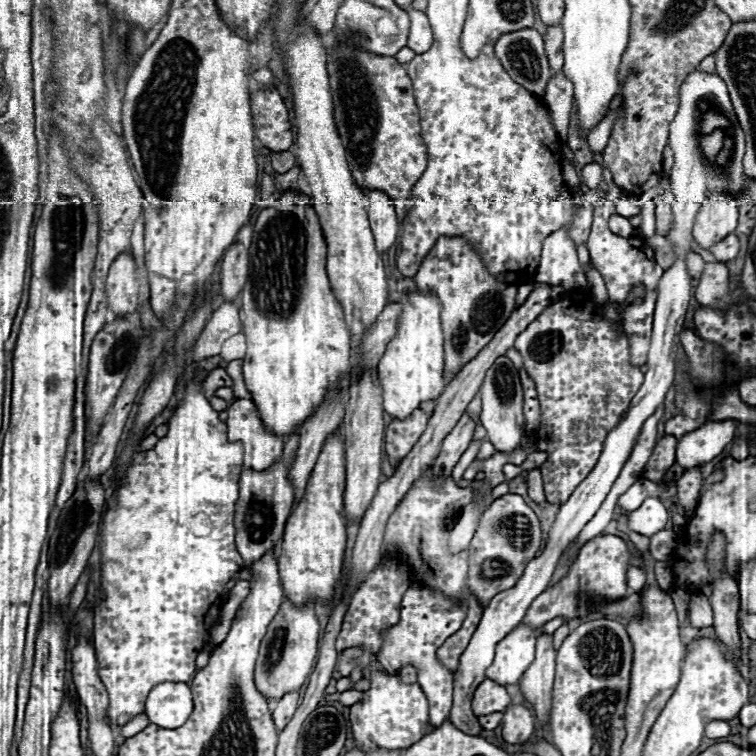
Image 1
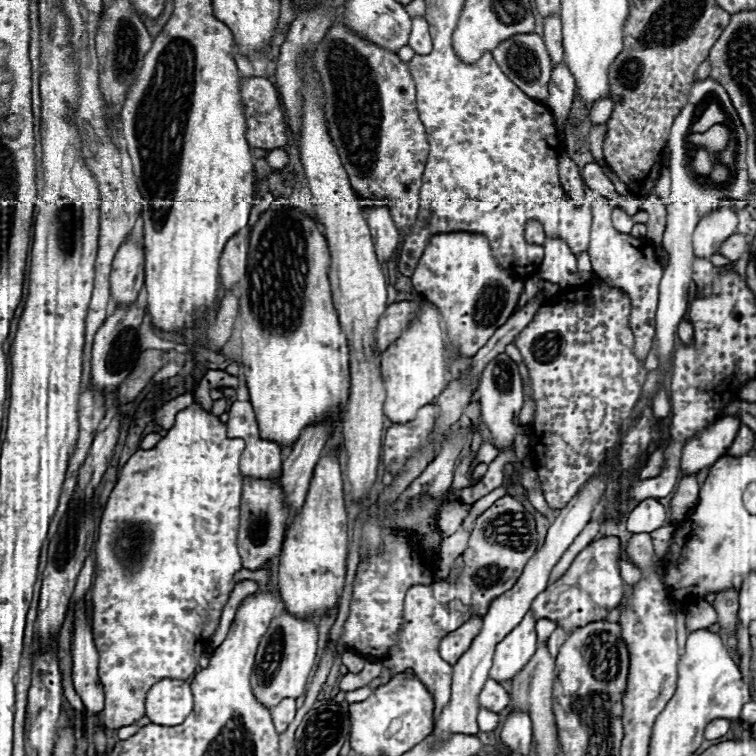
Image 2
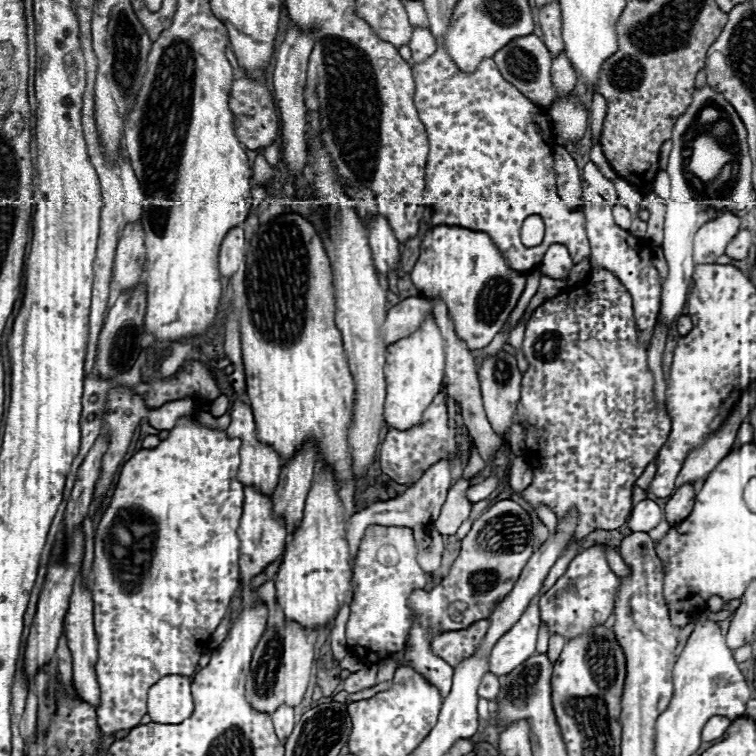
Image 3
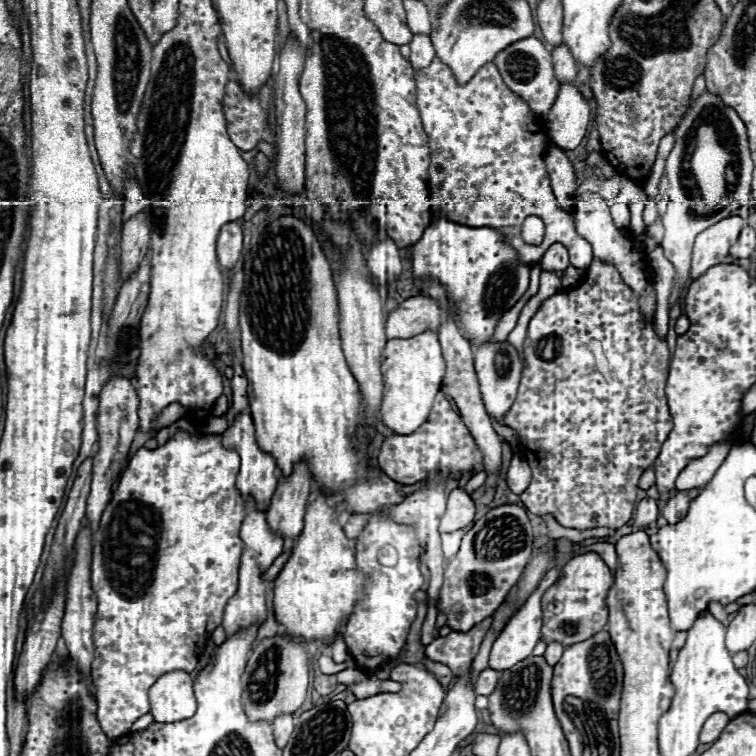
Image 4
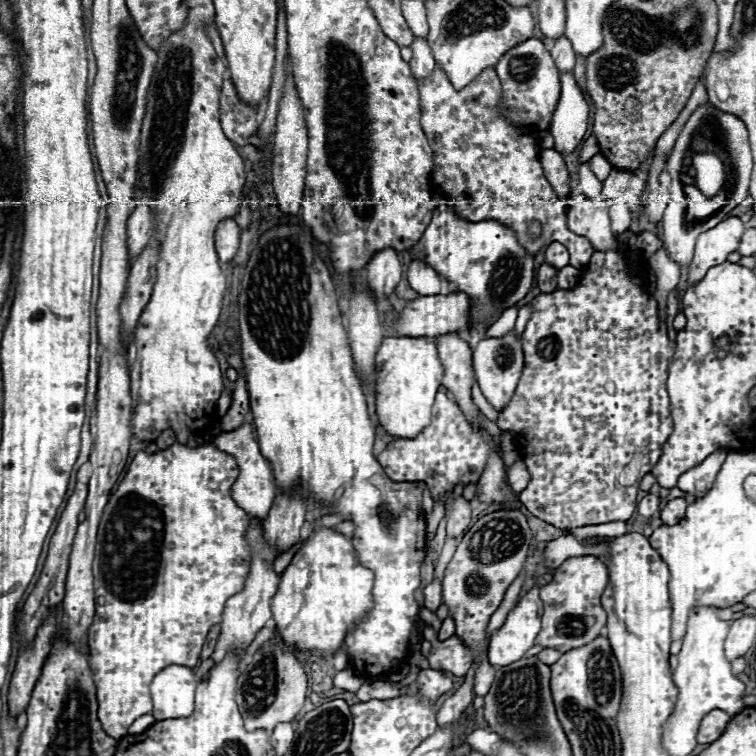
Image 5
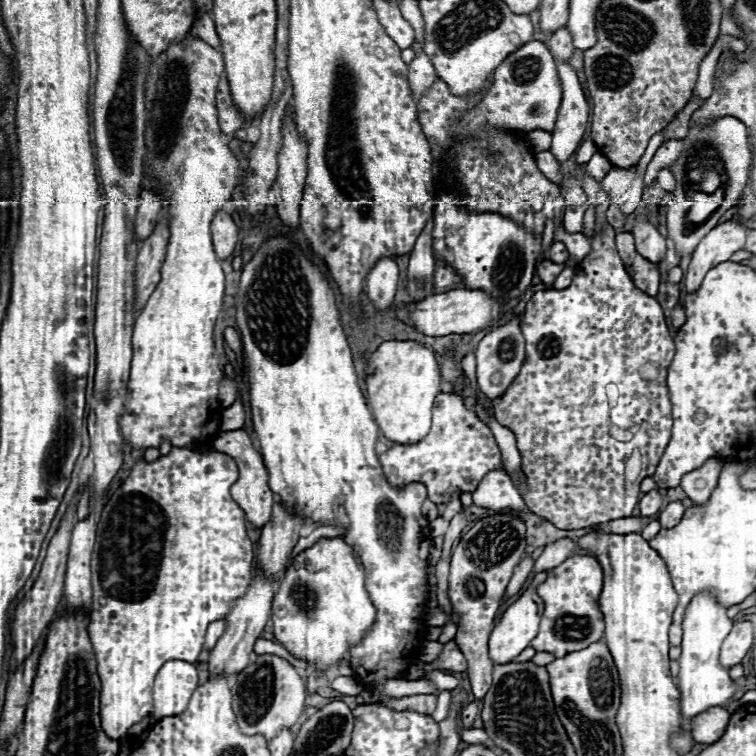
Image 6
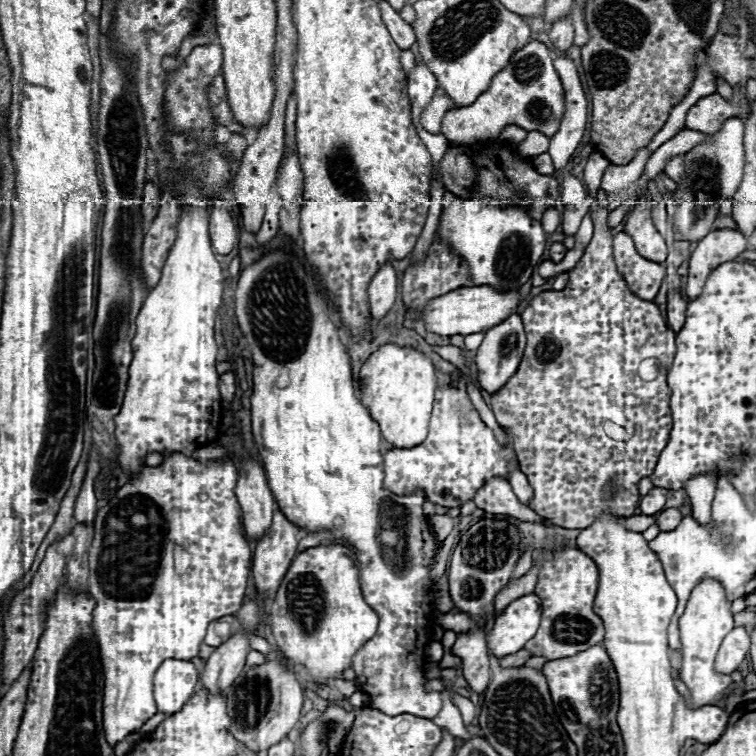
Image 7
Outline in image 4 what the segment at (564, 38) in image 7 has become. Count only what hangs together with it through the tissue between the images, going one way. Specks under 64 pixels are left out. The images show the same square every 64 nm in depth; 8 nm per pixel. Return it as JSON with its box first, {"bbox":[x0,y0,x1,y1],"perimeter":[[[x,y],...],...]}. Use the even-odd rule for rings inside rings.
{"bbox":[552,44,578,84],"perimeter":[[[562,44],[552,52],[552,62],[554,62],[554,74],[558,78],[560,84],[570,84],[574,82],[578,70],[576,70],[576,62],[570,54],[570,50]]]}

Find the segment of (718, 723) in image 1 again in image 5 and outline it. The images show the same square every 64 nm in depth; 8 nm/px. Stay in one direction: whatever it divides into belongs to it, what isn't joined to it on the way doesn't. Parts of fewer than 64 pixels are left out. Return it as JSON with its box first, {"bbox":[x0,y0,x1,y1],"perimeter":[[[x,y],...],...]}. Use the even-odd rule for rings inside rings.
{"bbox":[698,710,730,742],"perimeter":[[[712,710],[700,724],[700,730],[698,730],[698,740],[700,742],[714,742],[722,736],[722,732],[726,730],[730,722],[730,716],[722,710]]]}

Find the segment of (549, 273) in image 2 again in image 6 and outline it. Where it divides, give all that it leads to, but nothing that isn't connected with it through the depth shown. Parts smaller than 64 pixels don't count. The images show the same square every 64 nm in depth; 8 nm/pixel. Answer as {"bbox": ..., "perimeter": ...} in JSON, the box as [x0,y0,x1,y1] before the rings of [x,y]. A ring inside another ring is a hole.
{"bbox":[548,242,568,264],"perimeter":[[[554,242],[548,250],[548,260],[552,260],[554,264],[564,264],[568,260],[568,252],[566,246],[562,242]]]}

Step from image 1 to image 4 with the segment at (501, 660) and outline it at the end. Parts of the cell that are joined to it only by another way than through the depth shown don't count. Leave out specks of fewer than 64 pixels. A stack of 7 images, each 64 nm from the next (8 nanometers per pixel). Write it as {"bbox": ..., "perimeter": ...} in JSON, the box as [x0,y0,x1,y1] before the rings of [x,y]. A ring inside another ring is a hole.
{"bbox":[490,562,564,672],"perimeter":[[[564,562],[552,566],[552,568],[546,572],[546,575],[542,578],[542,582],[538,584],[538,590],[524,602],[522,610],[518,610],[518,612],[508,620],[508,624],[504,626],[504,630],[500,632],[500,636],[494,640],[492,652],[490,652],[490,668],[492,668],[492,670],[496,670],[496,672],[510,670],[514,664],[518,664],[518,662],[522,662],[524,658],[532,656],[532,650],[534,650],[536,642],[540,640],[540,626],[542,626],[540,598],[542,598],[542,594],[558,580],[558,574],[562,572],[562,566],[564,566]]]}

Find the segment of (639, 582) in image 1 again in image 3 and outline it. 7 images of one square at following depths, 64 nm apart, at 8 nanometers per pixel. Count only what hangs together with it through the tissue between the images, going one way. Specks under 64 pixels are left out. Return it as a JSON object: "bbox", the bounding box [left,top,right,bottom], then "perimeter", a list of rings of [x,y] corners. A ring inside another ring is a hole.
{"bbox":[608,548,630,578],"perimeter":[[[608,548],[608,564],[610,568],[620,576],[620,578],[628,578],[630,576],[630,568],[626,566],[626,562],[622,560],[622,556],[618,554],[618,550]]]}

